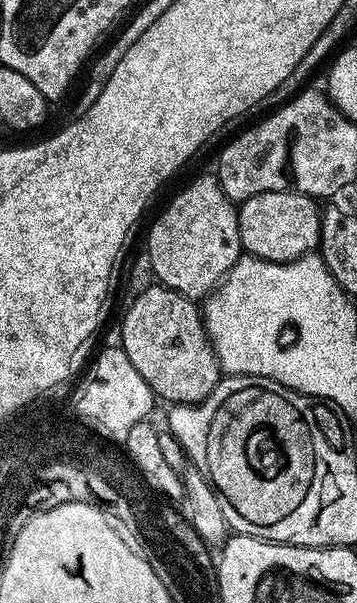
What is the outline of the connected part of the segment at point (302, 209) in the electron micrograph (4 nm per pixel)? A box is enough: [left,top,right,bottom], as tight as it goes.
[238,190,320,262]

